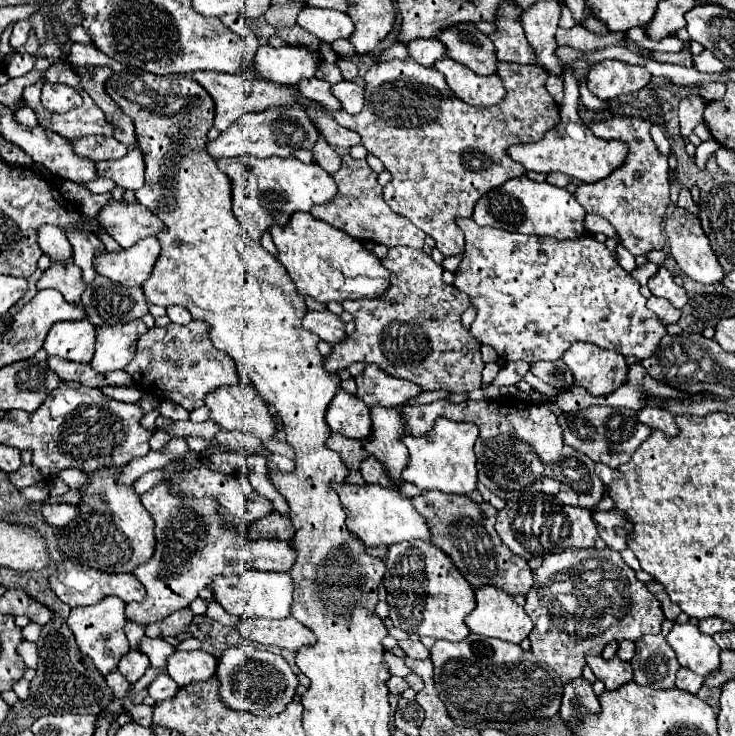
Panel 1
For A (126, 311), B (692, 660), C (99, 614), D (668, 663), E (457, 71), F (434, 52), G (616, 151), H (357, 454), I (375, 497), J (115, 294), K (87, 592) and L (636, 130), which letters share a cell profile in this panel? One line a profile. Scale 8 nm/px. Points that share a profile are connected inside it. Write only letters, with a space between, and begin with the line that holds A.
A J
B
C
D
E
F
G
H
I
K
L

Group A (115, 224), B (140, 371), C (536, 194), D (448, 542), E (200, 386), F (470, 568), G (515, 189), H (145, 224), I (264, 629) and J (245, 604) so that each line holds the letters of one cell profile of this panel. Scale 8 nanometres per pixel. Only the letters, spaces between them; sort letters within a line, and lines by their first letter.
A H
B E
C G
D F
I
J

